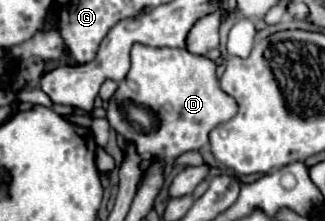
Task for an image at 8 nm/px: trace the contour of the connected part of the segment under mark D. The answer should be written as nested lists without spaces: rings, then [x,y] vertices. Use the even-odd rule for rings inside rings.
[[[135,43],[131,49],[131,69],[127,77],[119,83],[113,99],[109,99],[107,103],[107,121],[111,129],[125,141],[135,143],[135,151],[139,155],[157,155],[161,159],[175,159],[181,153],[197,151],[203,145],[207,145],[209,131],[237,115],[237,103],[231,95],[227,95],[221,89],[215,73],[217,65],[197,69],[201,65],[205,67],[215,63],[203,55],[193,55],[187,49],[155,49]],[[139,105],[151,109],[157,115],[157,131],[143,133],[143,127],[137,121],[133,121],[131,107]],[[173,121],[175,133],[171,127]]]

